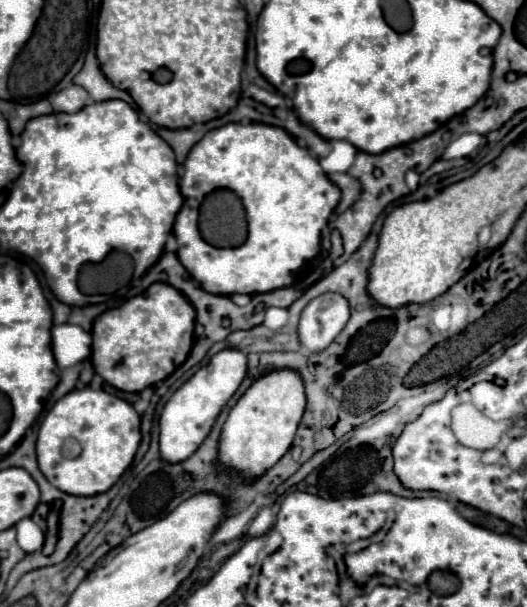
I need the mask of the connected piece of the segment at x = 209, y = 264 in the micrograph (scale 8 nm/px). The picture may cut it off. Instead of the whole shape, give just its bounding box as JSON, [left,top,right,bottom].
[173,124,341,294]

